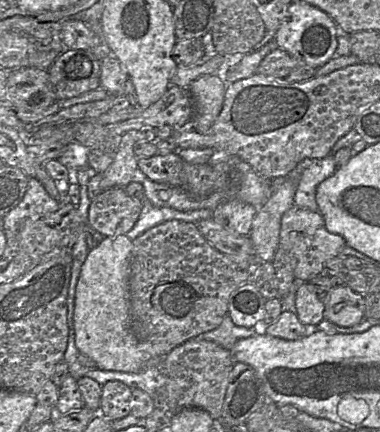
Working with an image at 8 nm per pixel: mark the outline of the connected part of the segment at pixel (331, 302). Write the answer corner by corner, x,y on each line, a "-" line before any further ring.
346,285
332,288
323,300
324,319
340,327
351,327
364,319
364,295

